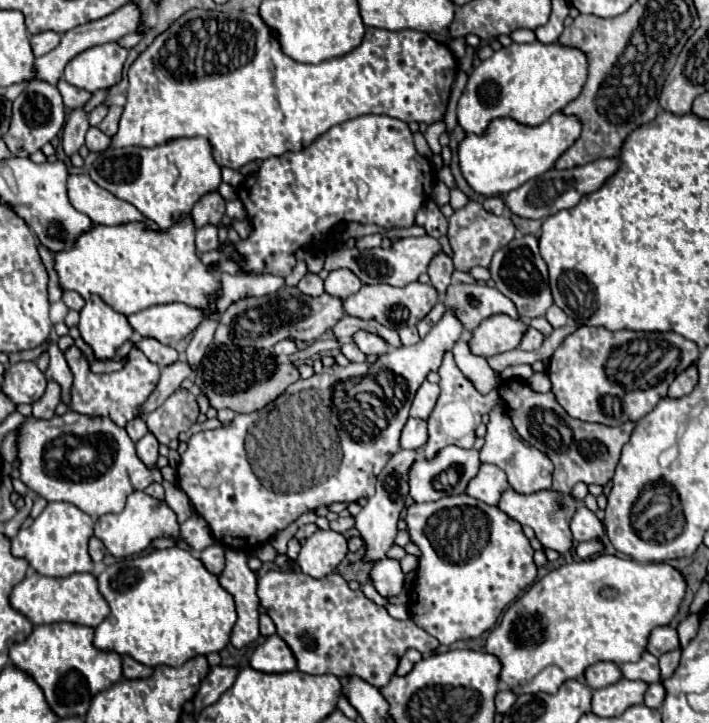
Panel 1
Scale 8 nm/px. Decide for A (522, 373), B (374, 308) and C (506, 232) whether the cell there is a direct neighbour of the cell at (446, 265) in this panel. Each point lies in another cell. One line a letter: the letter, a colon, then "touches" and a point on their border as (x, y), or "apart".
A: apart
B: touches (435, 289)
C: touches (453, 263)

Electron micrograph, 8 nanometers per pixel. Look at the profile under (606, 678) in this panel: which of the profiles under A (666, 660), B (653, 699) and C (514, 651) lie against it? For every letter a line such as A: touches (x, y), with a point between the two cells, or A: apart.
A: apart
B: apart
C: touches (599, 661)

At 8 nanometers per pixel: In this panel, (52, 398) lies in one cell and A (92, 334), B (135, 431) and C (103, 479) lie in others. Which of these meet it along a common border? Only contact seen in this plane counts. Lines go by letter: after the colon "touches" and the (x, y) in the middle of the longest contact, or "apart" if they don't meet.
A: apart
B: apart
C: touches (42, 418)

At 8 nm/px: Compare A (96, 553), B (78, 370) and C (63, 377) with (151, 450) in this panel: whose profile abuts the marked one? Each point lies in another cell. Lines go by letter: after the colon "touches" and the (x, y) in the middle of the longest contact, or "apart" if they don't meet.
A: apart
B: apart
C: apart

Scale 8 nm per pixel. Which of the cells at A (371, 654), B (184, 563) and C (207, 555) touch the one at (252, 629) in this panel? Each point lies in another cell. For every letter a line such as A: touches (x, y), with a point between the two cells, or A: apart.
A: touches (256, 591)
B: touches (234, 605)
C: touches (225, 562)

